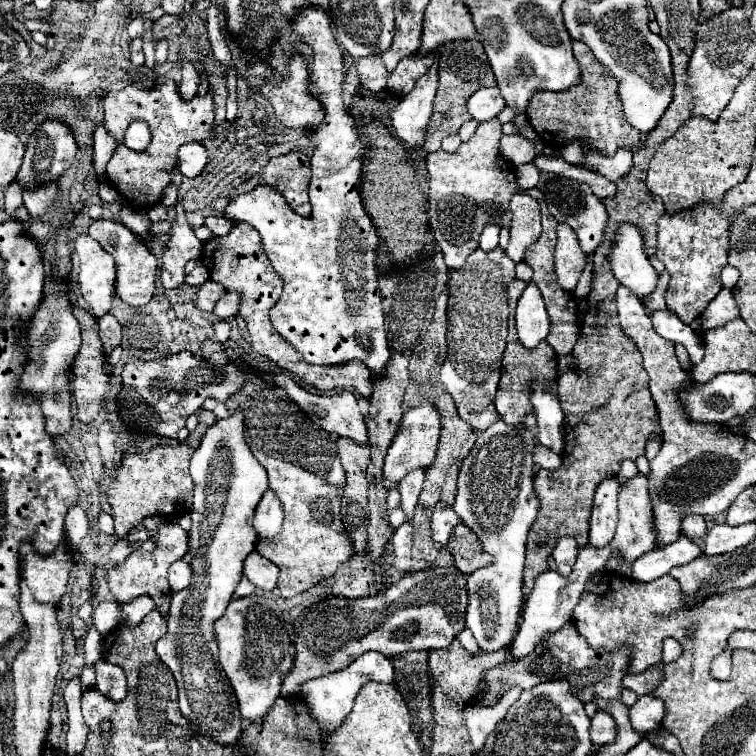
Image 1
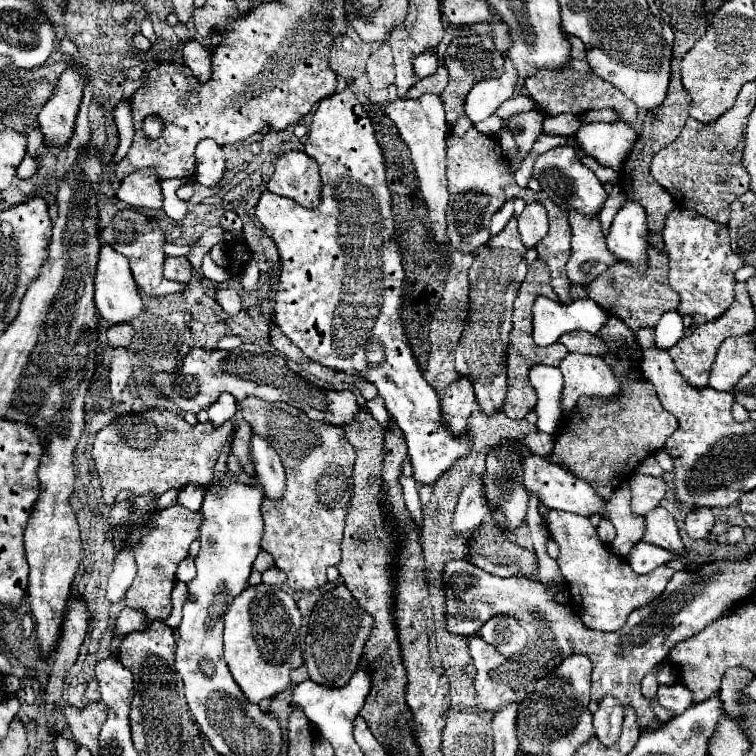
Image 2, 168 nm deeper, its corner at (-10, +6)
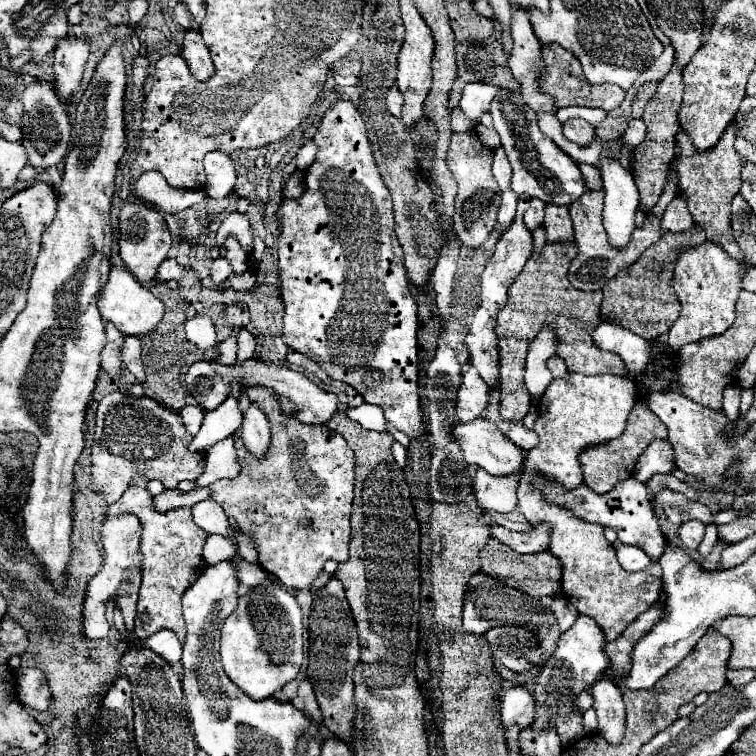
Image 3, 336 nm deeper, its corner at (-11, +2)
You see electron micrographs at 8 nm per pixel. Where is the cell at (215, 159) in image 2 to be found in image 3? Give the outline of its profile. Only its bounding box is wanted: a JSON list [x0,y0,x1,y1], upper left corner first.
[205,152,235,198]

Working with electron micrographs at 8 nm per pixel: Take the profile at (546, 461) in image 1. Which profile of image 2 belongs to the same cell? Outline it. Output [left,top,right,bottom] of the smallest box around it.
[524,432,554,458]

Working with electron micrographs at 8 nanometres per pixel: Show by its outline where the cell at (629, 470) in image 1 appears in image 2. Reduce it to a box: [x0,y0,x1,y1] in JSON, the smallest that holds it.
[628,472,666,514]

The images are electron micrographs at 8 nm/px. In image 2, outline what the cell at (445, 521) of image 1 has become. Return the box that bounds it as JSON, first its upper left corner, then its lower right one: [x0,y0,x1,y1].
[452,478,492,534]

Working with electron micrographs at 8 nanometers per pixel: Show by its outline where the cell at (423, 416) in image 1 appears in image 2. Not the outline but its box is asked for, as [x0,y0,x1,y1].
[440,378,478,434]

